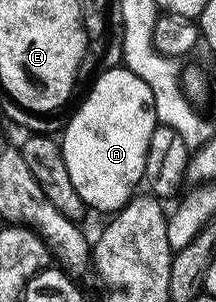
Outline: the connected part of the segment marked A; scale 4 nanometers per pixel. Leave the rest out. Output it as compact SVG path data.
M116 65L108 71L100 70L82 99L83 104L61 134L65 165L88 209L114 213L135 198L144 182L149 137L153 137L157 125L153 89L128 67Z

